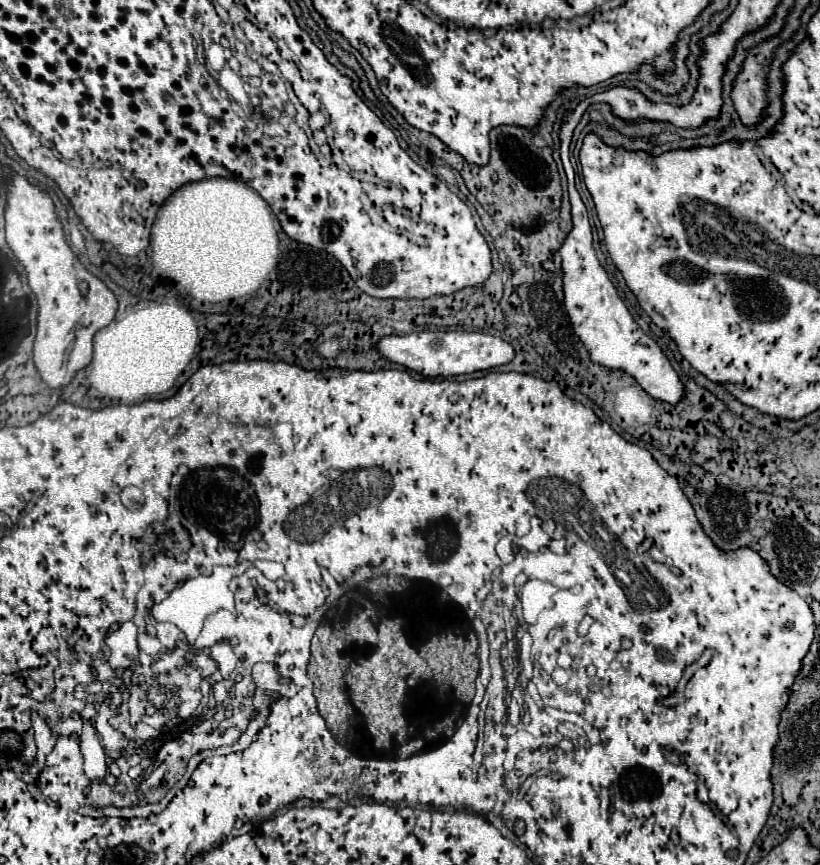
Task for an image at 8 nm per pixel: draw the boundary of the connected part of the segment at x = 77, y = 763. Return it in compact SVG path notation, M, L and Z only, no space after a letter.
M78 734L60 736L56 748L46 756L44 768L36 778L36 786L44 788L44 784L88 782L82 766L84 766L84 756L80 750L80 736Z

